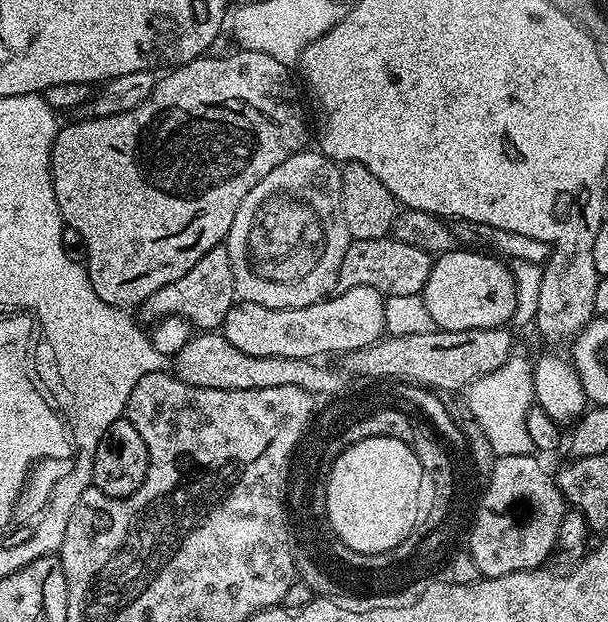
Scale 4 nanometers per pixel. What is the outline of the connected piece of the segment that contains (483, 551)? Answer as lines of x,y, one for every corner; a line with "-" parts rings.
534,454
521,456
500,455
494,461
495,468
490,468
489,478
486,485
490,491
487,494
486,503
479,515
478,527
475,531
475,538
471,550
473,561
477,565
480,576
492,579
518,571
533,571
544,566
548,558
552,558
556,549
558,529
565,512
565,500
559,491
559,484
556,476
551,475
534,459

